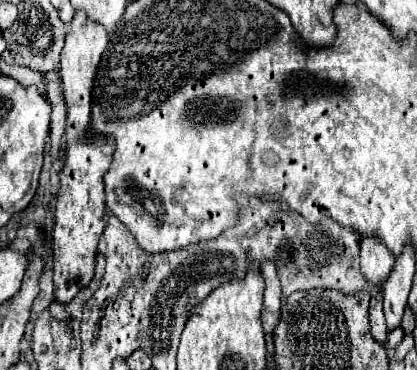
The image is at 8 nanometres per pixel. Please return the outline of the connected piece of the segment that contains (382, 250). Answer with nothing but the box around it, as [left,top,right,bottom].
[360,236,394,284]

